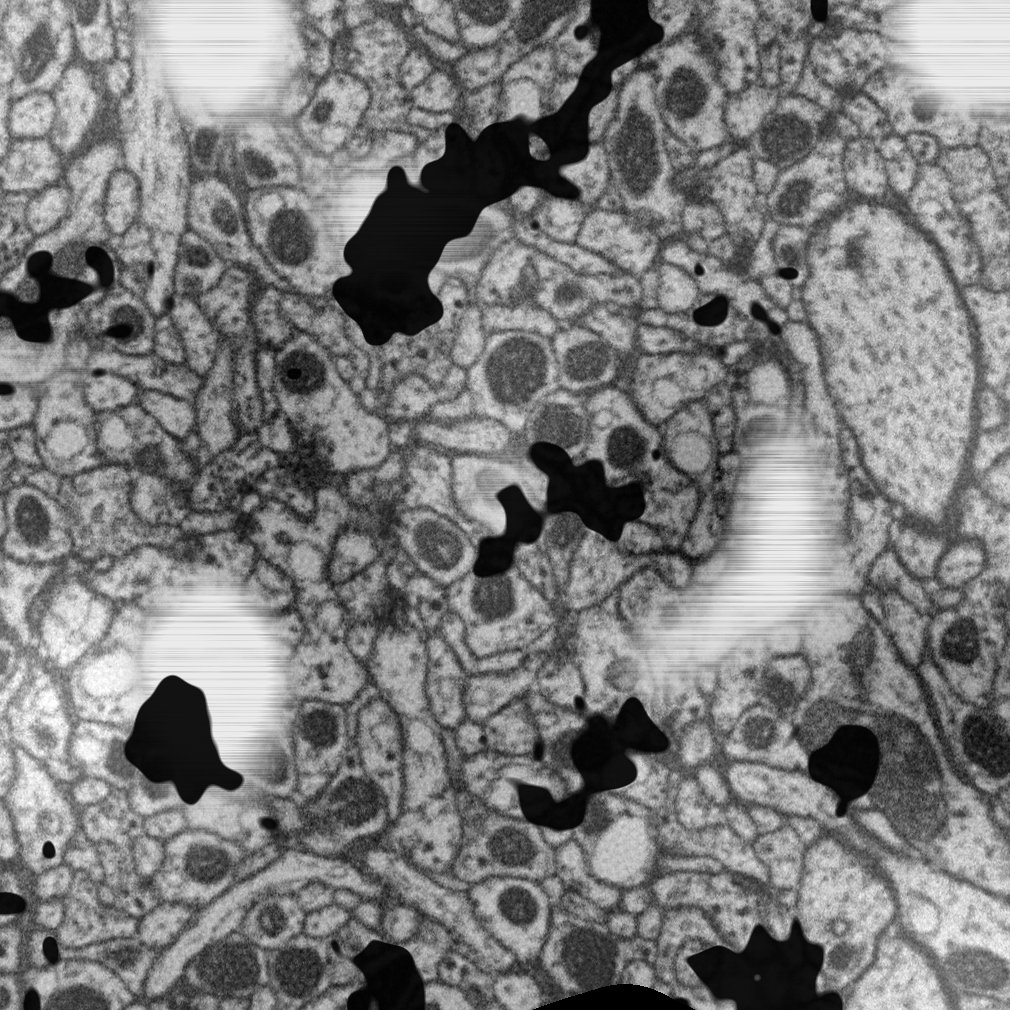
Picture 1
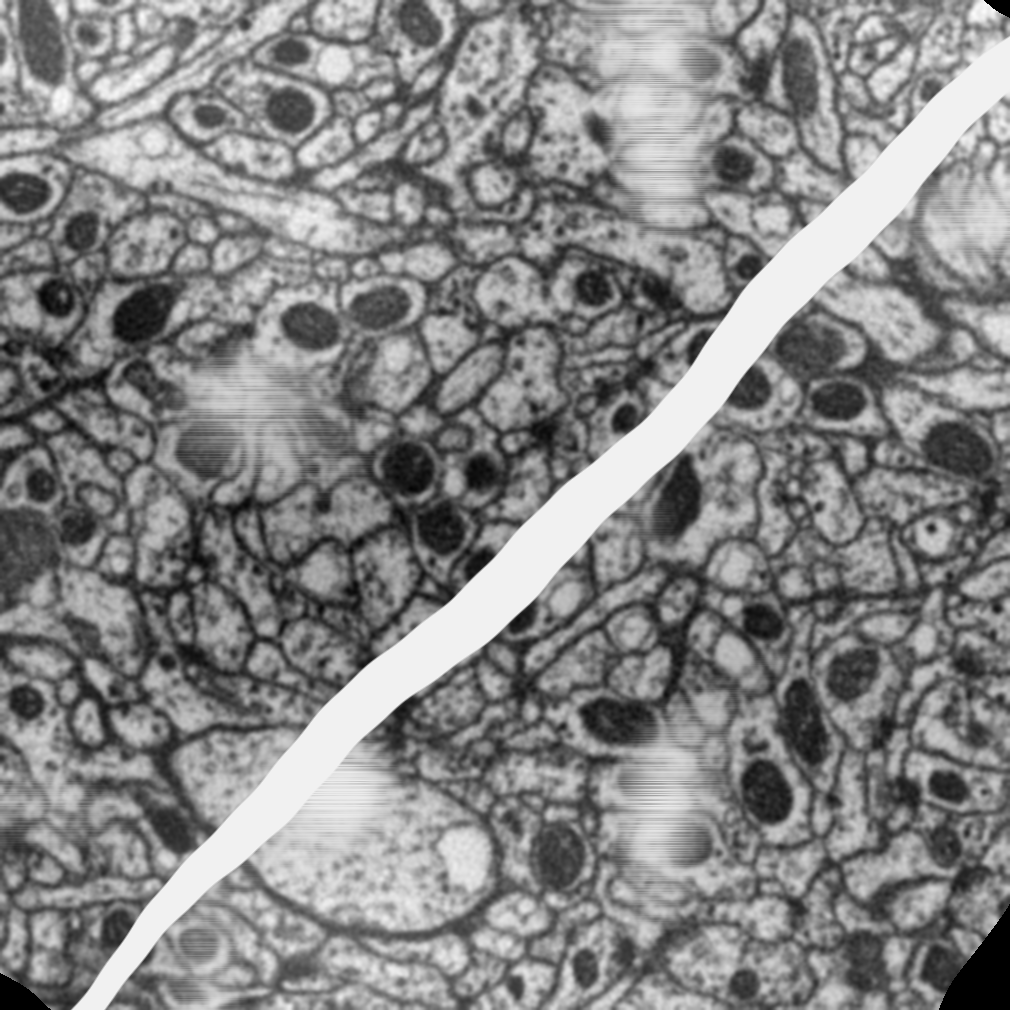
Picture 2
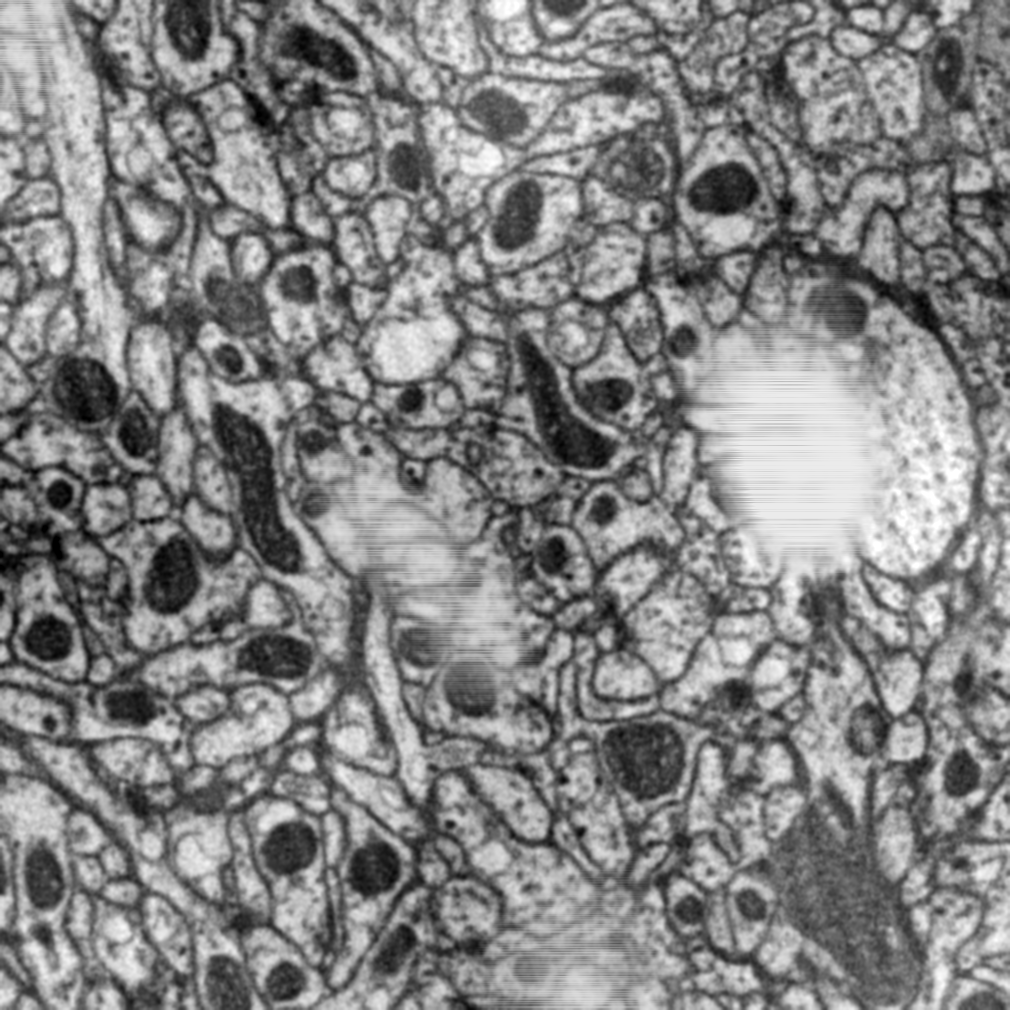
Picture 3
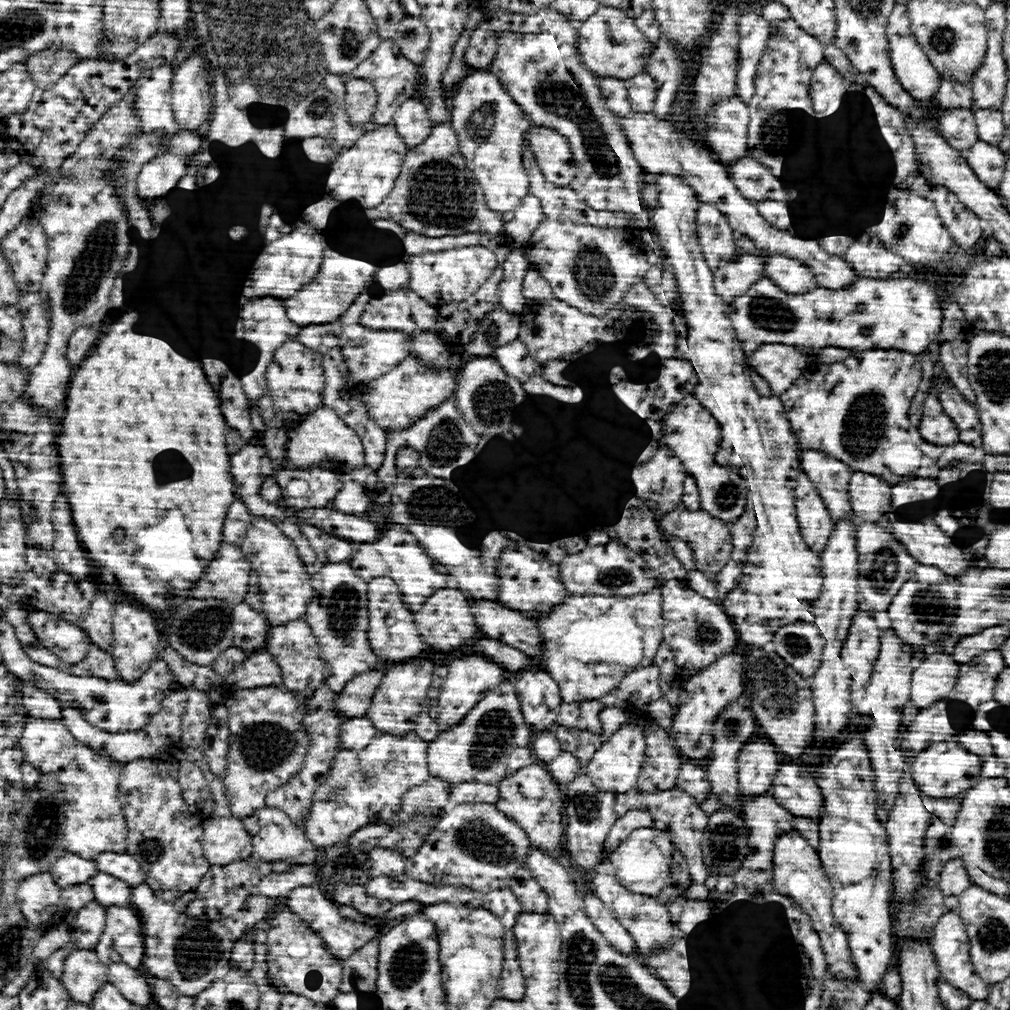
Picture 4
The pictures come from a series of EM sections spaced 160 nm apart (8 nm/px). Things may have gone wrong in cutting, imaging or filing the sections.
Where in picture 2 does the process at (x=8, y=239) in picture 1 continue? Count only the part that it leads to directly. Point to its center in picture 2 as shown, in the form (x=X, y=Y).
(x=854, y=122)

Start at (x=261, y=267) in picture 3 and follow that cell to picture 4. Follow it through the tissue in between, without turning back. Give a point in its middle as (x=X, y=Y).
(x=758, y=761)

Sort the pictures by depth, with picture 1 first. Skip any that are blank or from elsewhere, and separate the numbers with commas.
1, 2, 4, 3

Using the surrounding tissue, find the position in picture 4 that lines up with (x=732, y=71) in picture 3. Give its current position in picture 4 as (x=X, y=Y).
(x=251, y=859)

